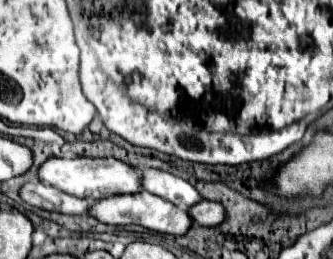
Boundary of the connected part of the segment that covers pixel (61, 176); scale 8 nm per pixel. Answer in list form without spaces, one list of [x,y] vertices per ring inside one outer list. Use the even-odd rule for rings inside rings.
[[[50,158],[40,168],[40,180],[50,184],[62,192],[68,192],[78,198],[86,198],[90,202],[98,202],[116,194],[134,194],[142,190],[142,174],[138,168],[116,160],[116,158]]]

